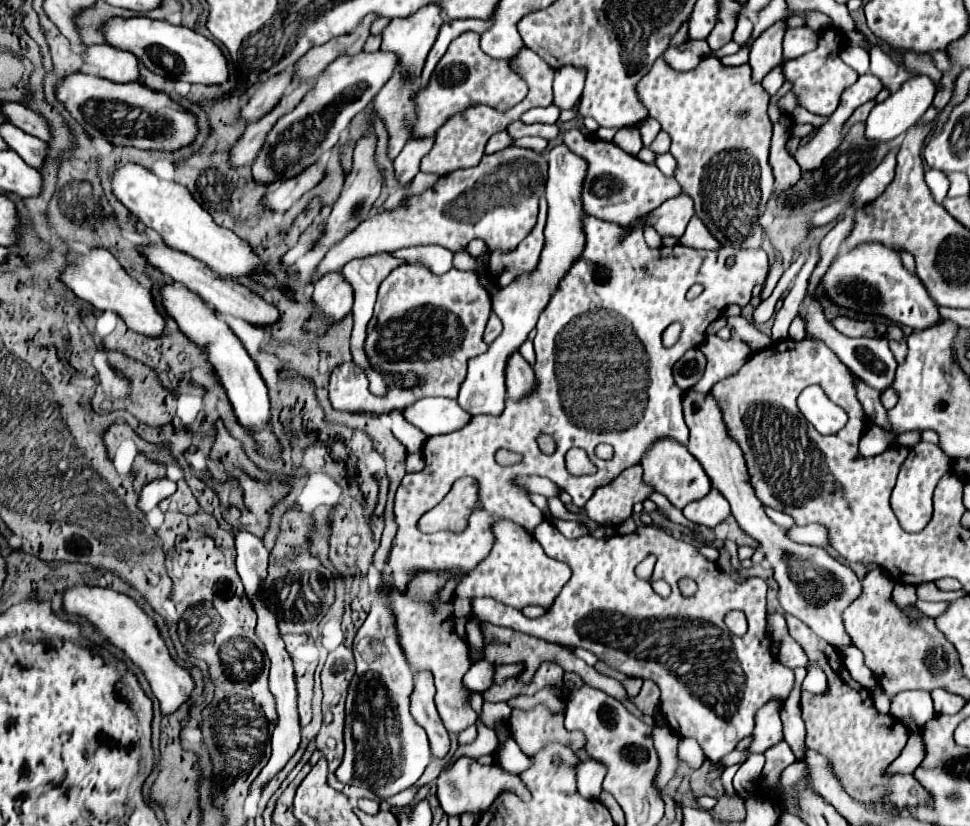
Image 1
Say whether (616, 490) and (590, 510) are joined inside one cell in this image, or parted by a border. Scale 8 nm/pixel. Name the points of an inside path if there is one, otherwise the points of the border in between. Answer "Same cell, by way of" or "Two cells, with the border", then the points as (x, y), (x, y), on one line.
Same cell, by way of (600, 495)

